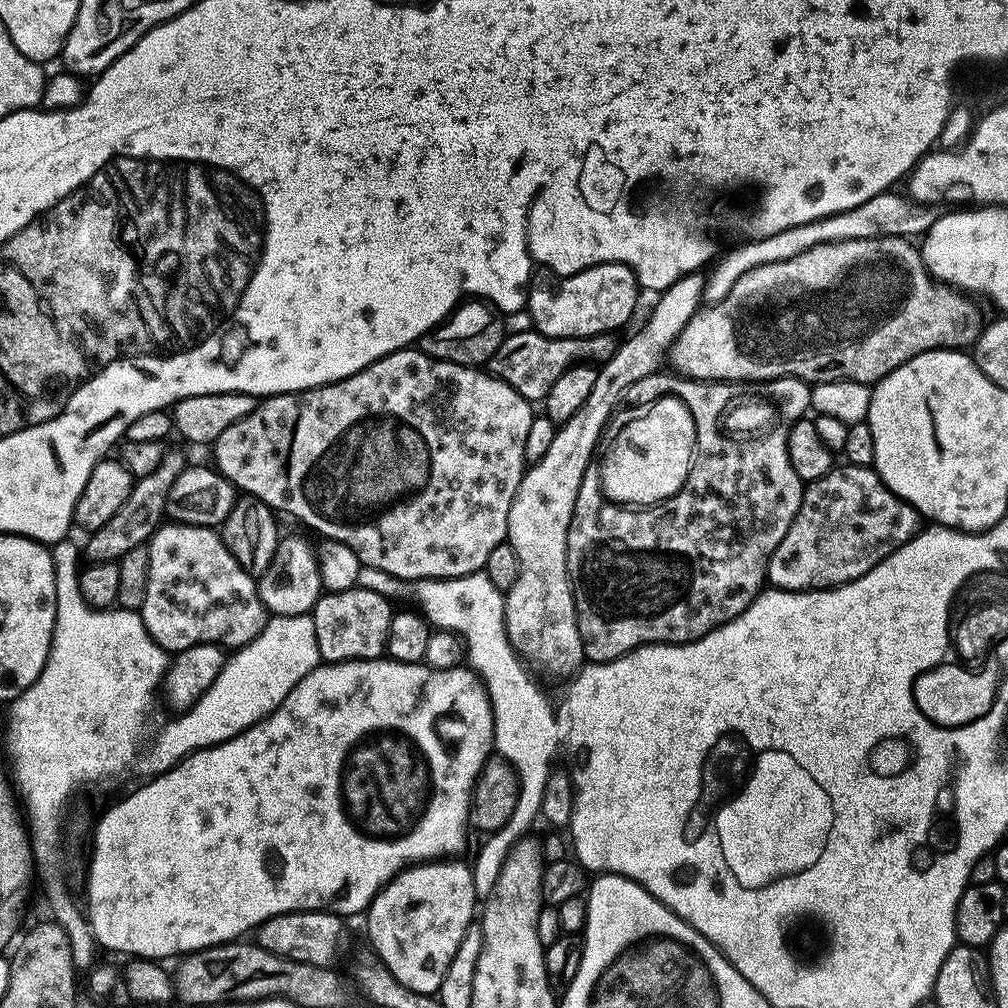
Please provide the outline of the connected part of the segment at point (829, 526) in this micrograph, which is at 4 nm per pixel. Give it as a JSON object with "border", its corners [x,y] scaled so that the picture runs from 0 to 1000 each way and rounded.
{"border":[[[840,458],[834,461],[834,464],[833,461],[825,463],[815,474],[799,479],[796,502],[792,502],[792,510],[788,518],[784,518],[784,526],[780,526],[780,534],[772,538],[772,546],[768,546],[762,559],[761,578],[765,582],[781,587],[809,587],[842,579],[867,565],[871,558],[894,544],[914,523],[913,509],[877,481],[868,463],[856,464]]]}

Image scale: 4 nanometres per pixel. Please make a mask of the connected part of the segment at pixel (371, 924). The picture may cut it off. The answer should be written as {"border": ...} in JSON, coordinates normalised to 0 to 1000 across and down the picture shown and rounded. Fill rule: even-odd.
{"border":[[[441,851],[436,855],[406,859],[400,865],[393,866],[393,870],[369,892],[363,902],[368,943],[399,978],[425,988],[436,985],[438,970],[442,970],[442,962],[450,951],[454,938],[458,936],[458,927],[462,927],[462,923],[470,915],[473,901],[474,890],[470,883],[467,860],[463,856],[459,857],[456,851]]]}

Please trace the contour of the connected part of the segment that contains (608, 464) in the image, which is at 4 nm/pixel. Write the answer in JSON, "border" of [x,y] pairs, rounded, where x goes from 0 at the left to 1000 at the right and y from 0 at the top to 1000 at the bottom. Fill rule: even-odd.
{"border":[[[659,391],[640,409],[612,423],[599,453],[597,448],[593,456],[593,483],[608,500],[656,500],[679,481],[690,449],[690,424],[685,407],[673,395]]]}

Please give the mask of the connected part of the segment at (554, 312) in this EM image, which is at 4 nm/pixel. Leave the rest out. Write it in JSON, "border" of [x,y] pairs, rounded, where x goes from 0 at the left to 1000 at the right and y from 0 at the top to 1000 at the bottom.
{"border":[[[594,262],[567,274],[557,274],[541,286],[529,285],[522,294],[522,307],[528,313],[528,324],[531,328],[546,335],[573,335],[574,333],[592,333],[598,329],[610,330],[631,310],[631,297],[637,290],[636,283],[631,281],[631,271],[619,262]]]}

